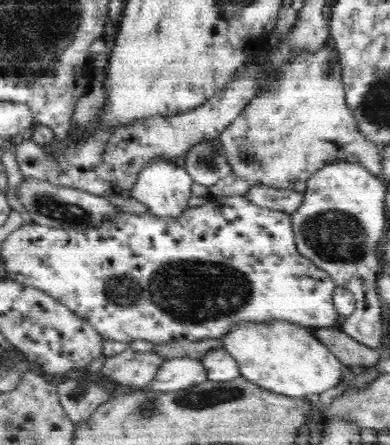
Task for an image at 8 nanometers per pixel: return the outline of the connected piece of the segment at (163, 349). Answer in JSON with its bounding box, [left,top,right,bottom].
[154,338,224,360]

